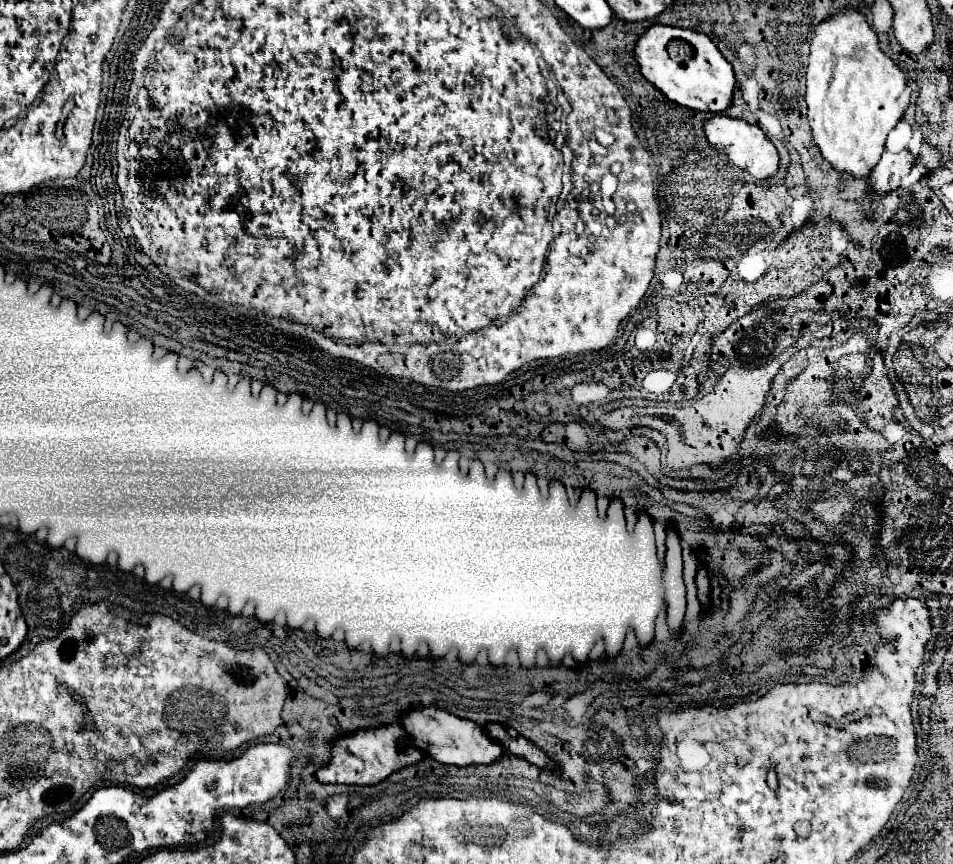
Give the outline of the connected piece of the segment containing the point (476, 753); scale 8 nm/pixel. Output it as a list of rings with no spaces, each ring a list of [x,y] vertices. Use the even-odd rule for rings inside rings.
[[[425,707],[419,711],[411,711],[403,717],[403,727],[411,735],[411,743],[423,751],[427,751],[435,761],[467,767],[467,765],[491,765],[499,761],[505,755],[505,749],[501,743],[491,739],[485,733],[483,725],[477,725],[469,719],[455,717],[443,709]]]

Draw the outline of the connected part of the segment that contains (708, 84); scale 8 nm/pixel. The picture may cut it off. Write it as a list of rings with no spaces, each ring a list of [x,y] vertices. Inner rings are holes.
[[[655,23],[651,29],[647,29],[639,37],[639,41],[635,45],[635,61],[639,63],[641,73],[647,81],[651,81],[663,95],[667,95],[671,101],[675,101],[683,107],[689,107],[695,111],[723,113],[733,103],[733,89],[735,89],[735,81],[737,81],[733,67],[705,33]],[[671,39],[683,39],[683,41],[691,43],[691,47],[695,49],[693,59],[689,59],[687,63],[673,61],[667,53],[667,43]]]

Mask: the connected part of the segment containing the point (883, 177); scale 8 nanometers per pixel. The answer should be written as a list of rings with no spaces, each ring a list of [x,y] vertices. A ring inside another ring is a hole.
[[[885,151],[881,155],[881,161],[871,171],[871,187],[881,193],[889,193],[897,189],[899,179],[903,179],[915,163],[917,157],[913,157],[909,151],[901,151],[901,153]]]

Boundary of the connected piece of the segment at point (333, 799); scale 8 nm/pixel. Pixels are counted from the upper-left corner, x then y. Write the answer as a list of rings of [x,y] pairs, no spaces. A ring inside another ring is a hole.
[[[331,795],[325,803],[325,811],[329,813],[331,819],[339,819],[347,811],[347,803],[349,803],[347,795]]]

